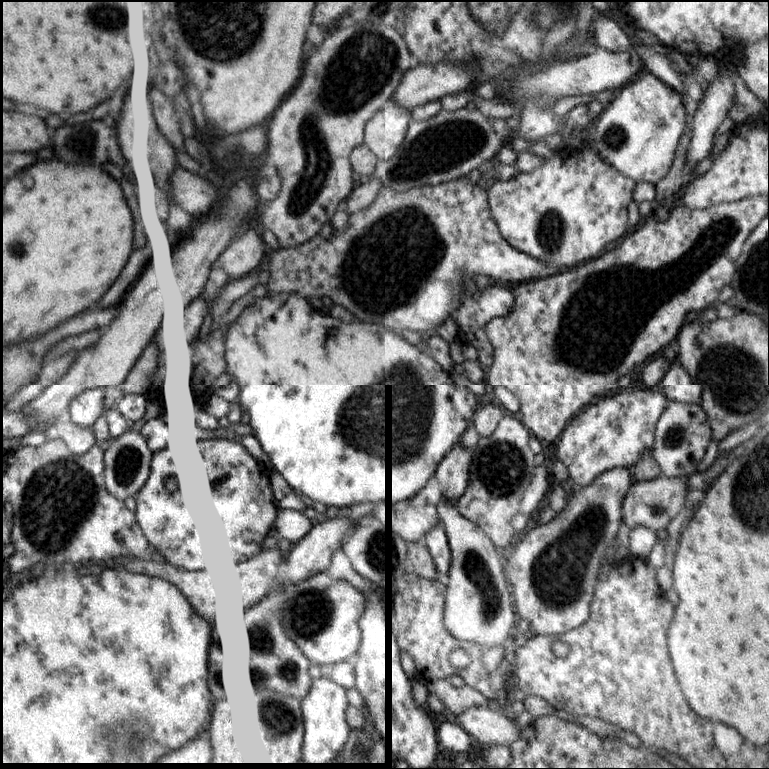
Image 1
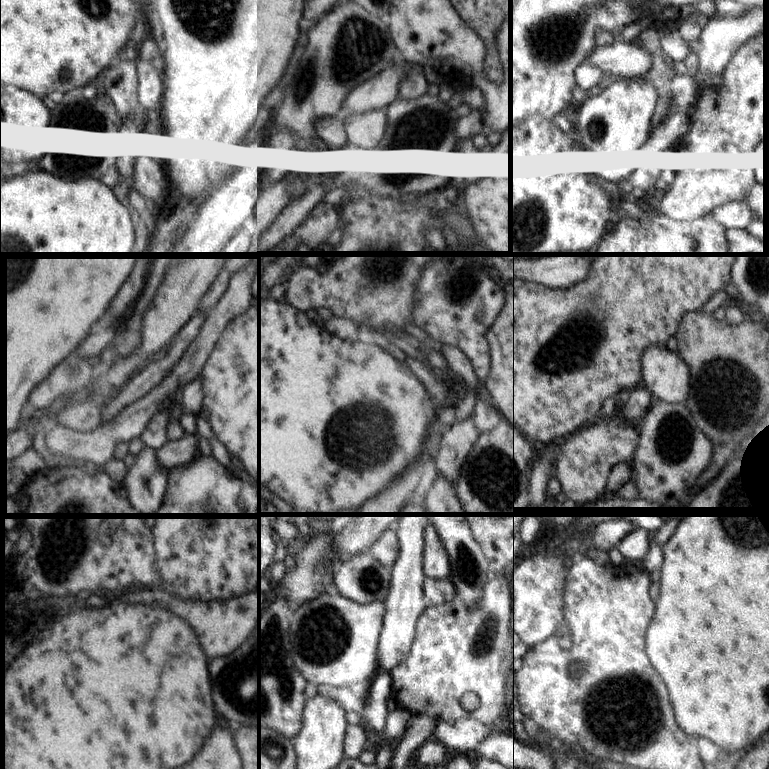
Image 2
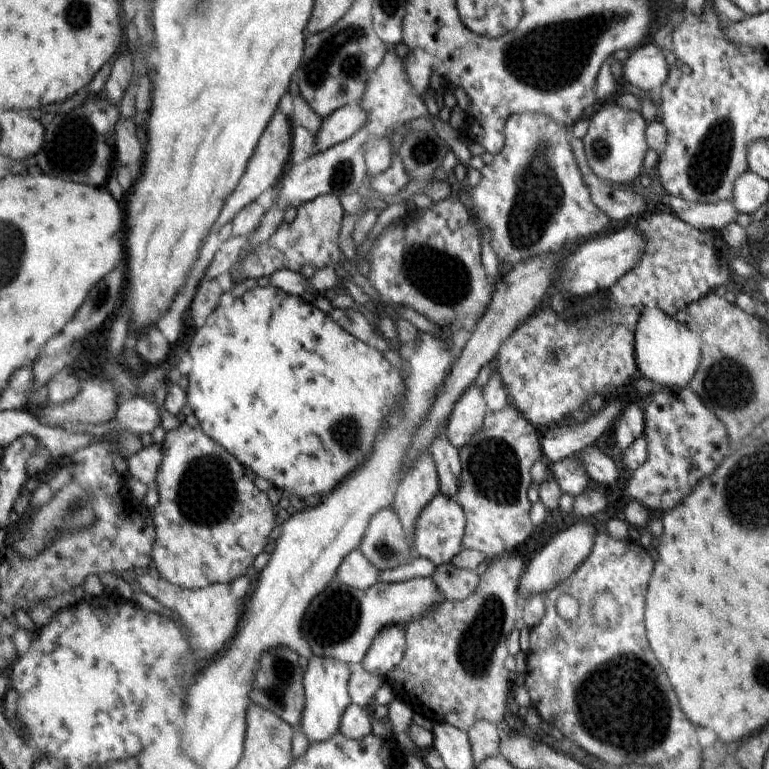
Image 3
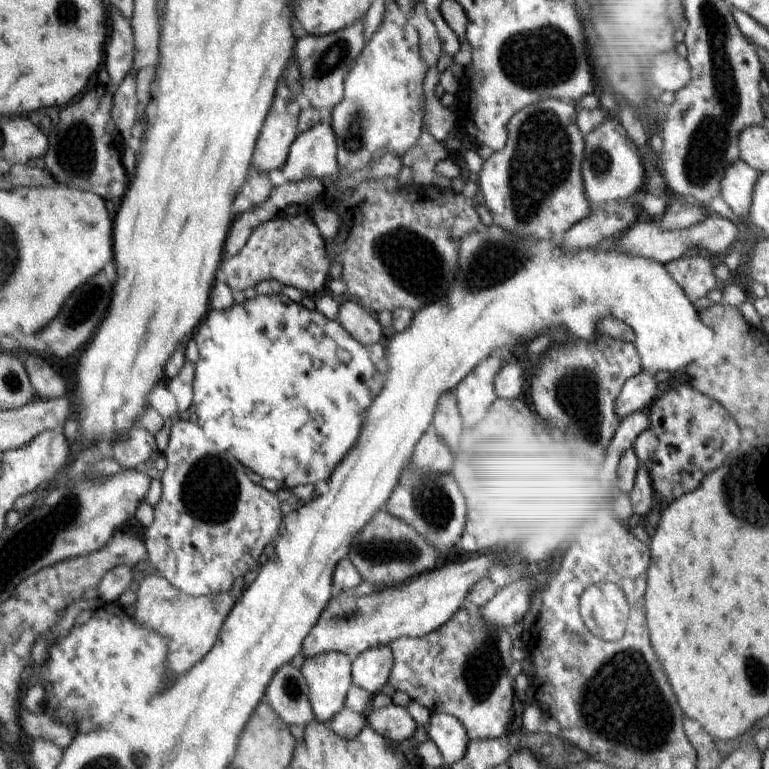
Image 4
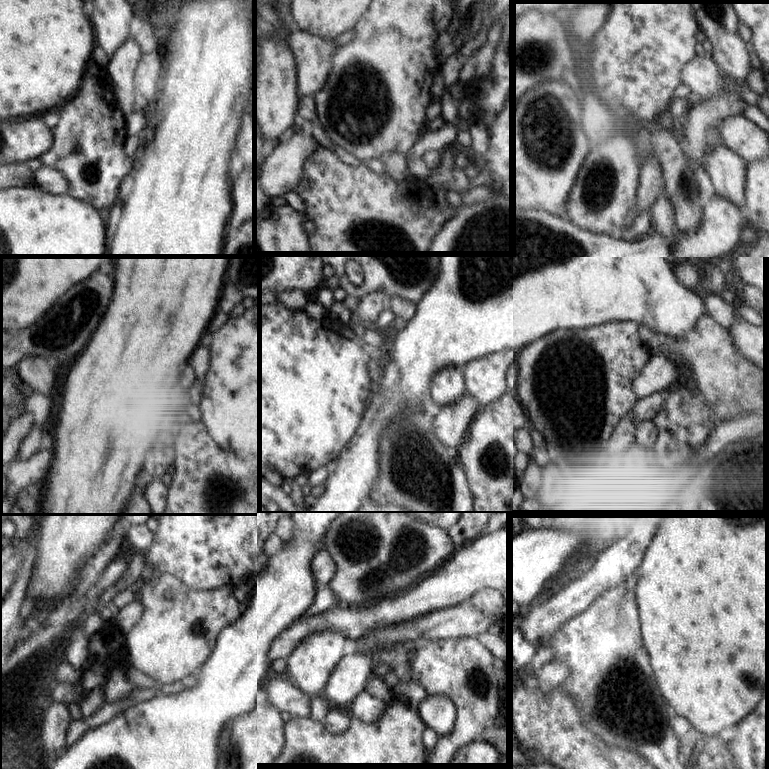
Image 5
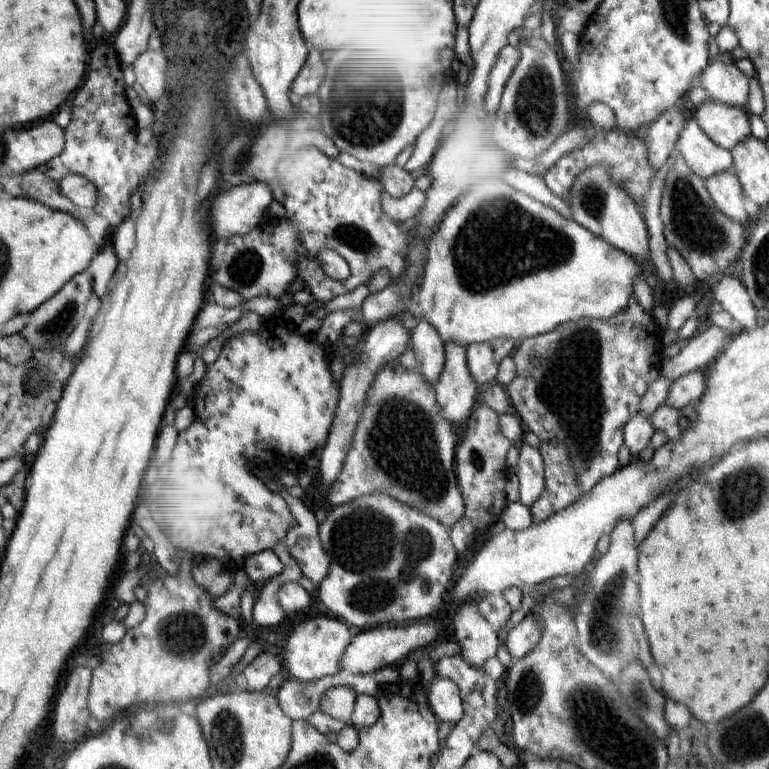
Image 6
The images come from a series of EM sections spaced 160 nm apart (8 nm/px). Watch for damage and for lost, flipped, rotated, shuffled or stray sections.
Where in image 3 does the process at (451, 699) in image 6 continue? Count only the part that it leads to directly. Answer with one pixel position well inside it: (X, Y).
(452, 743)

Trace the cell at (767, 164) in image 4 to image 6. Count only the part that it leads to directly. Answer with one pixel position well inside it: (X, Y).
(727, 125)

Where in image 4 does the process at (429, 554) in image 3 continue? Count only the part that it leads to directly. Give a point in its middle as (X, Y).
(433, 504)

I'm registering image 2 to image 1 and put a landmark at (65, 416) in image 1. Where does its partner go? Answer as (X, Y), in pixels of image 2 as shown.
(81, 442)

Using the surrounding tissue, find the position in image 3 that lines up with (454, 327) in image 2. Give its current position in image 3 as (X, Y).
(450, 319)

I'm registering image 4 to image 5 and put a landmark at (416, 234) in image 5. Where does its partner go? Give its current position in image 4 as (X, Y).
(420, 240)

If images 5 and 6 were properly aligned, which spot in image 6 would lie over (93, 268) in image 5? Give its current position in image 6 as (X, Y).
(90, 266)

